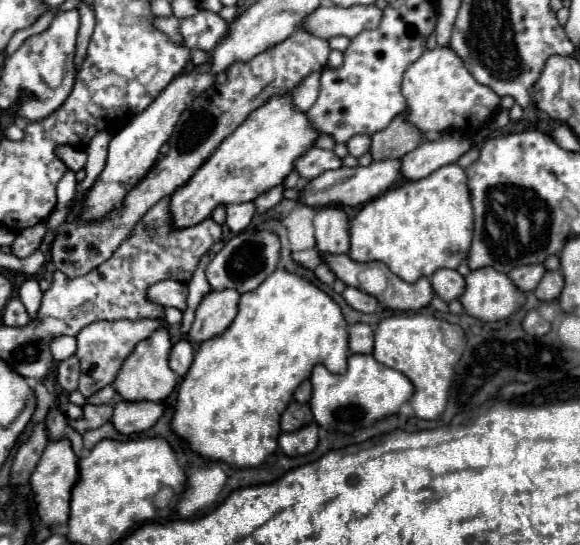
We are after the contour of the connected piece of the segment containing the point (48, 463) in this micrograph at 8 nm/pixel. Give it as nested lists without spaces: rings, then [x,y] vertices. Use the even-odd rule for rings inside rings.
[[[50,440],[48,446],[42,452],[42,458],[36,466],[36,470],[30,476],[30,484],[34,490],[34,498],[38,504],[38,516],[42,518],[44,524],[50,528],[56,528],[60,524],[68,522],[70,516],[70,494],[74,484],[78,482],[78,458],[72,452],[70,440]]]

